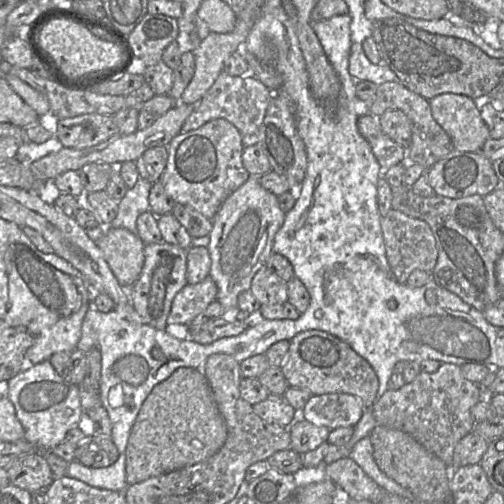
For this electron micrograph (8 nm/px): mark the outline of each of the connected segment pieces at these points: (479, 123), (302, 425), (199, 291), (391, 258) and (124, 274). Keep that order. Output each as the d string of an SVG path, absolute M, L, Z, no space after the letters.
M444 93L428 101L434 120L449 135L454 150L480 152L490 136L475 100L461 94Z
M300 416L289 426L291 449L303 455L326 442L331 429L317 426Z
M208 275L201 282L186 284L173 298L167 325L188 327L189 323L217 298L217 286Z
M391 208L385 216L381 217L380 222L387 261L397 282L406 284L409 275L414 270L427 273L433 271L437 262L438 250L435 237L425 221L409 217Z
M106 227L96 244L119 284L130 288L140 277L144 265L143 241L125 228Z

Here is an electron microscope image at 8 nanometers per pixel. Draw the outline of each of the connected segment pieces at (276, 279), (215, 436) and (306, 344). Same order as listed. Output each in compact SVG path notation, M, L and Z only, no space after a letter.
M265 267L256 273L249 290L260 305L273 305L288 301L287 282Z
M179 367L158 383L143 402L126 447L126 482L140 483L215 454L227 439L227 426L202 369Z
M306 330L290 341L285 361L280 367L289 386L309 391L312 395L327 393L348 393L362 401L365 408L371 408L379 388L379 380L366 359L349 344L322 330Z

